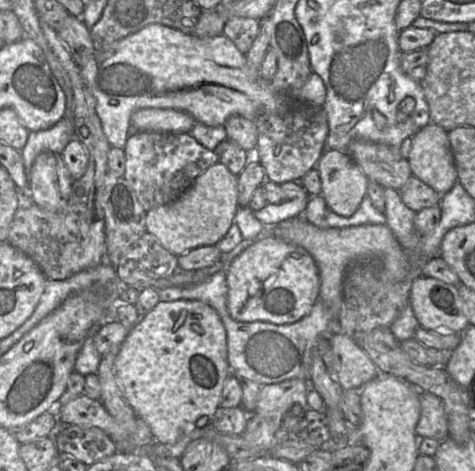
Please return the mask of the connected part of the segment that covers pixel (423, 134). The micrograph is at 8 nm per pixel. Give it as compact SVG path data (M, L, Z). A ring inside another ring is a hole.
M430 122L412 136L407 158L412 175L437 193L447 193L458 181L448 131Z

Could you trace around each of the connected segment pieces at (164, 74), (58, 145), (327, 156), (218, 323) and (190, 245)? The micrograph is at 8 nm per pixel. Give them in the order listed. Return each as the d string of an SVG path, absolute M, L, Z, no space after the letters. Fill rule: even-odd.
M150 24L114 43L105 51L95 52L93 58L80 67L82 78L96 100L96 112L111 147L124 150L132 114L142 108L176 109L189 113L196 122L206 126L224 125L232 115L256 121L263 115L284 113L293 106L307 104L323 107L326 87L322 78L312 72L306 83L289 95L277 92L271 81L260 77L260 71L250 68L246 55L223 33L212 38L200 38L161 24Z
M66 116L49 129L30 131L27 142L20 151L28 178L35 158L41 152L49 151L54 154L61 154L73 138L73 123Z
M325 150L316 166L322 185L321 195L329 208L344 217L353 215L367 195L368 178L346 151Z
M175 300L159 303L145 315L139 317L128 331L114 358L114 375L122 395L128 405L133 409L137 418L143 420L149 427L154 442L160 444L173 444L181 438L187 437L197 430L211 427L216 409L219 407L223 386L231 370L227 360L226 330L218 313L208 304L199 300Z
M217 162L201 173L175 201L146 211L146 232L152 234L163 248L180 256L197 247L215 245L233 224L238 207L237 176L232 174L224 164Z

